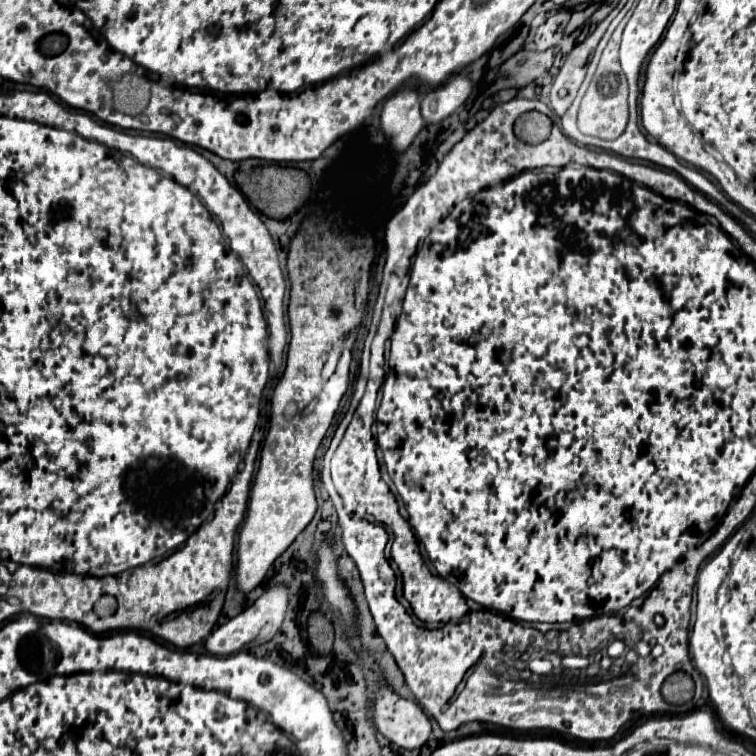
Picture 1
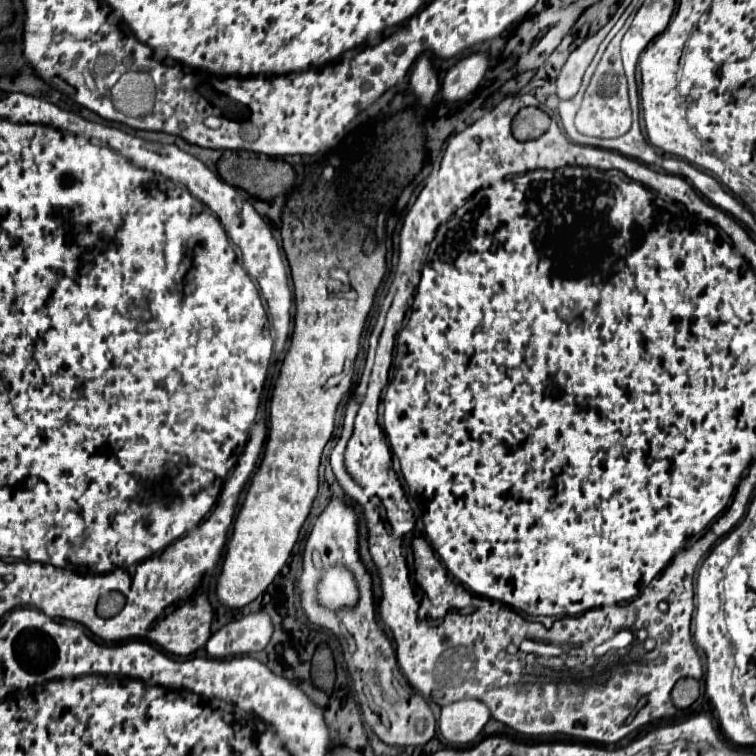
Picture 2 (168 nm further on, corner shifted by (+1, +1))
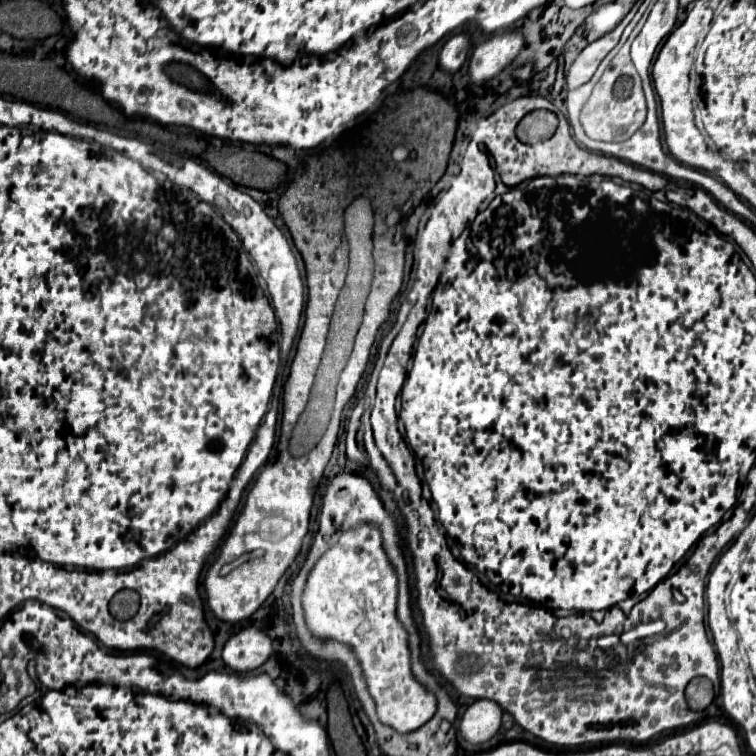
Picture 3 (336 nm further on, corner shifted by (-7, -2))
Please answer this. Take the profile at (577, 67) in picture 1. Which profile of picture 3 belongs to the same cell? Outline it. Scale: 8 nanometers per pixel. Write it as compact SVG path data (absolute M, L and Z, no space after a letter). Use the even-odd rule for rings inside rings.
M628 13L610 33L602 35L602 37L596 39L594 43L590 43L590 45L576 57L576 61L572 63L572 67L570 67L570 71L568 71L568 77L566 77L568 89L576 89L576 87L580 87L580 85L584 85L584 83L590 81L590 77L596 73L600 61L602 61L602 59L616 47L616 43L620 41L620 35L622 35L624 27L630 23L632 15L634 15L634 13Z

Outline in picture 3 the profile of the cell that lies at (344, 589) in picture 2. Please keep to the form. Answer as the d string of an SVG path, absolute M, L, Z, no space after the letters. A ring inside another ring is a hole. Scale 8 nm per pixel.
M356 525L342 533L336 545L332 545L310 569L306 587L302 593L304 621L312 637L320 641L338 641L350 647L356 653L356 659L362 665L362 677L370 691L370 697L376 703L378 719L384 725L390 725L394 731L406 735L414 729L420 729L430 717L434 717L438 699L432 691L428 691L412 673L410 665L410 643L404 625L400 625L396 617L396 597L398 597L398 577L394 565L382 545L382 535L378 525Z

